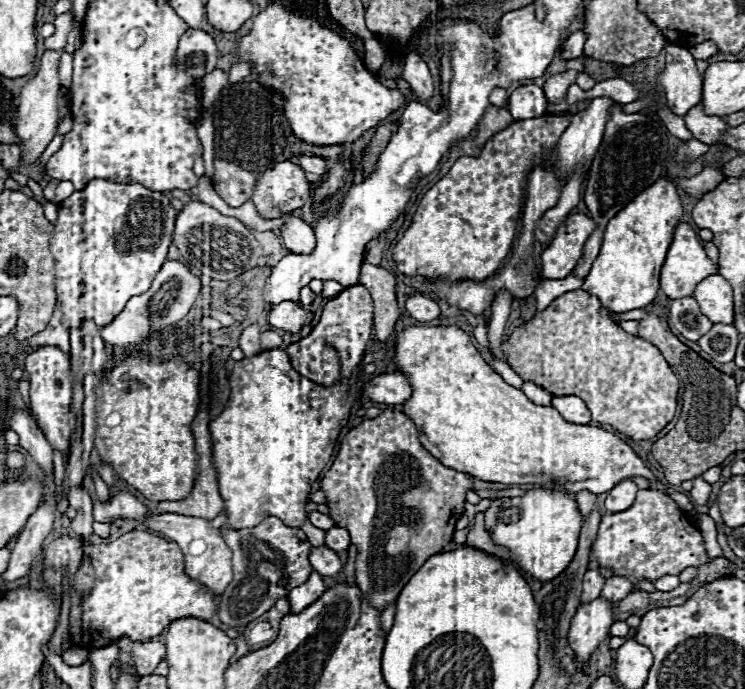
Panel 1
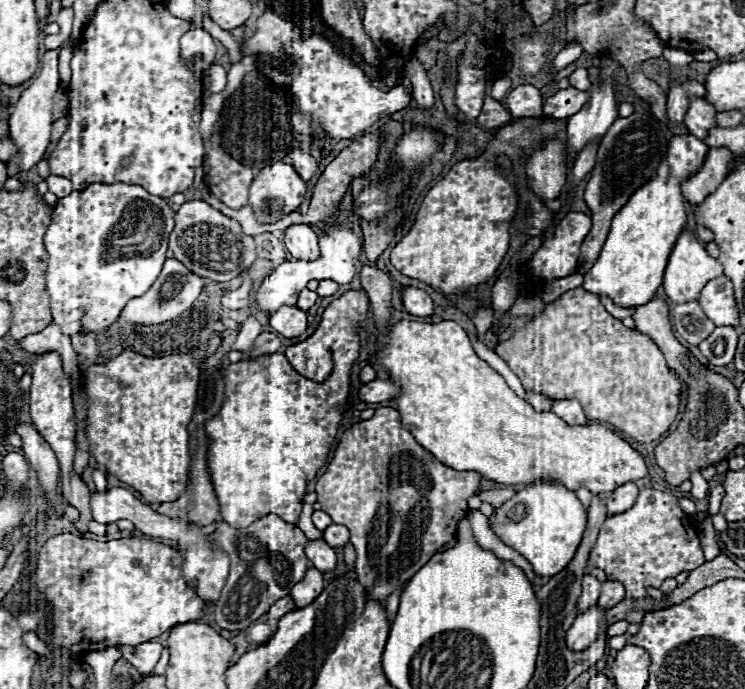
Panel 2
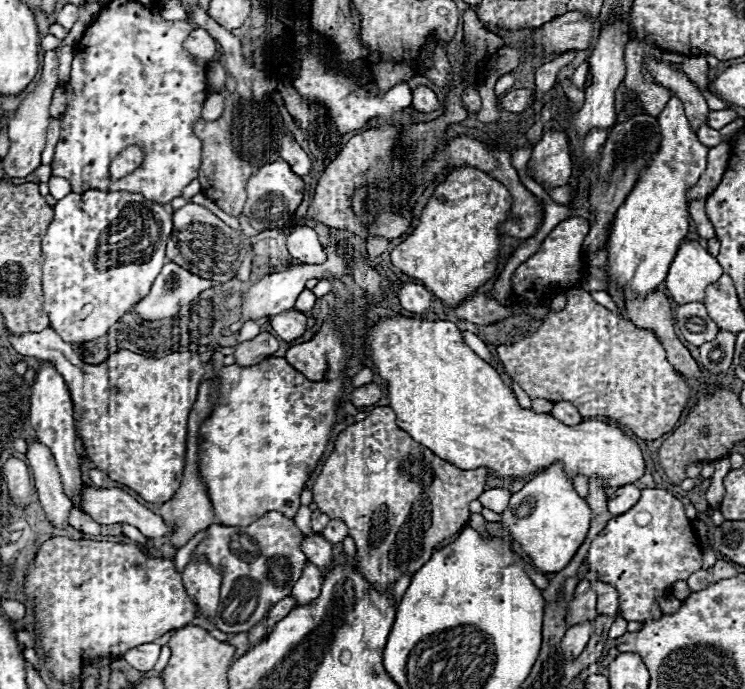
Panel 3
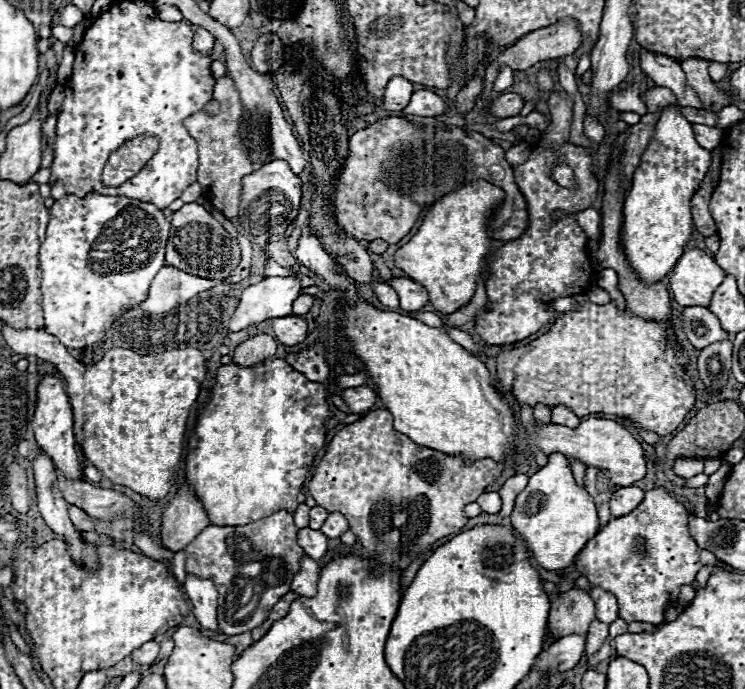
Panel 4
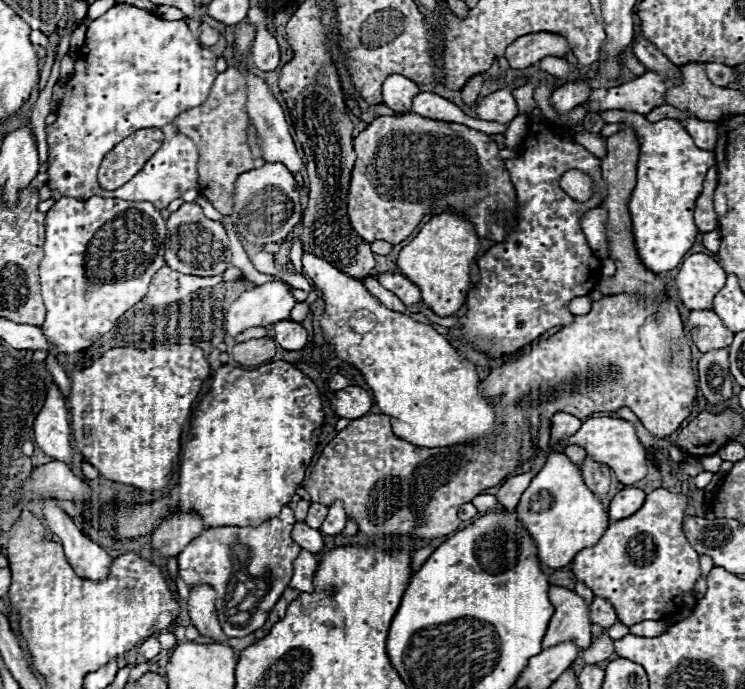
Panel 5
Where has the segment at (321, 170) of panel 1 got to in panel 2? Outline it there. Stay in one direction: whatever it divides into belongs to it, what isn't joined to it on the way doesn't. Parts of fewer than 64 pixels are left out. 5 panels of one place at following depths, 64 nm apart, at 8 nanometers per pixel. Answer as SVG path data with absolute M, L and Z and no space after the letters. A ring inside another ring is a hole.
M290 148L286 156L290 158L290 164L296 168L296 172L298 172L304 180L310 180L310 178L316 174L318 162L316 162L310 154L302 152L300 148Z

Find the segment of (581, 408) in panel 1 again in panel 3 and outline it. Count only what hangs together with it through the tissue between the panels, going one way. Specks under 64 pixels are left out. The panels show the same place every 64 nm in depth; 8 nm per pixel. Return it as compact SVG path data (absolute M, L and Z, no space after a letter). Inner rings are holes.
M556 402L550 414L552 414L556 420L560 420L560 422L564 422L564 424L568 424L568 426L580 424L580 422L584 420L570 402Z

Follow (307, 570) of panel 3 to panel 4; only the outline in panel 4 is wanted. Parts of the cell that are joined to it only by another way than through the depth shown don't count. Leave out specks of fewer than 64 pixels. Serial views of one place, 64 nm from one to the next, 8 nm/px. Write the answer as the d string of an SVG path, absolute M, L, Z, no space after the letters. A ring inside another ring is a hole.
M306 554L300 558L300 570L292 580L292 592L298 592L300 596L312 598L316 594L316 582L318 582L318 574L320 574L320 564L312 562L312 558L308 558Z

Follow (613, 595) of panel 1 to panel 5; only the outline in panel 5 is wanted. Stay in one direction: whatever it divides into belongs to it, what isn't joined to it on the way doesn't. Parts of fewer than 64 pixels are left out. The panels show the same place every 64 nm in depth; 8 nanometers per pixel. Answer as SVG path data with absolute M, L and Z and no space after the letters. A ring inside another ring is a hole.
M594 598L594 602L590 604L590 622L598 624L598 626L602 626L606 630L610 626L614 626L618 622L618 618L616 618L616 612L614 612L612 604L602 600L602 598Z

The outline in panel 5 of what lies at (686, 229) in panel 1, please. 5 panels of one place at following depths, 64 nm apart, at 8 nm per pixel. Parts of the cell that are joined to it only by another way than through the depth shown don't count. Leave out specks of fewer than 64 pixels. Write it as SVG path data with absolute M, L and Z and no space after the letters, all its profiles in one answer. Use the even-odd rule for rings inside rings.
M708 254L688 256L676 276L680 302L690 310L710 310L714 296L724 288L726 272Z

